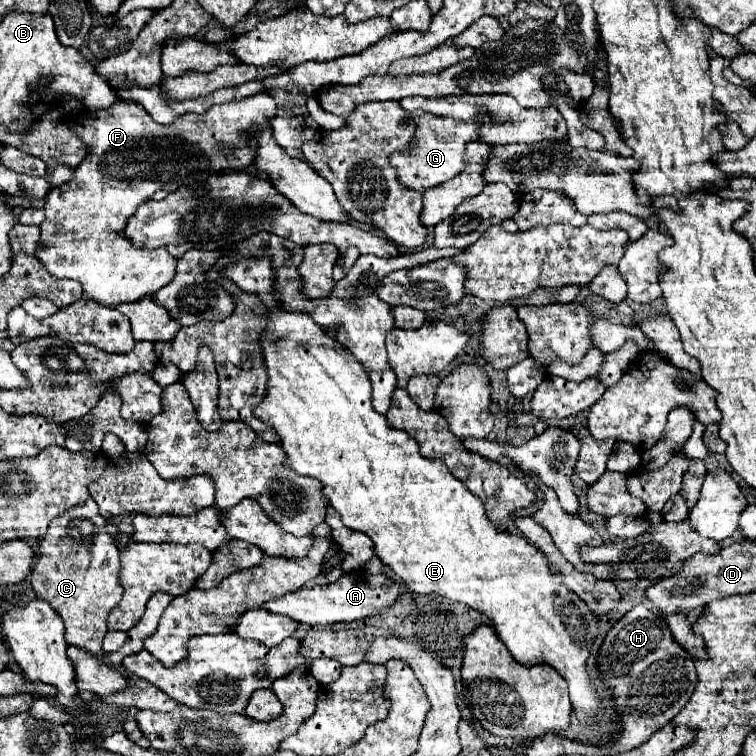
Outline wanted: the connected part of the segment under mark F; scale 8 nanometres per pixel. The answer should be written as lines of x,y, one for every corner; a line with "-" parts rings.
256,93
244,101
222,103
208,109
204,115
186,113
170,125
154,123
142,105
134,101
116,101
110,107
78,113
68,119
72,131
88,145
92,151
74,173
77,184
74,188
68,183
52,189
46,196
46,219
40,225
40,245
36,257
48,269
50,275
58,279
76,279
82,283
84,297
94,299
106,307
116,307
120,303
130,303
142,295
152,295
164,285
168,285
176,275
176,257
172,257
166,248
159,247
152,251
138,249
122,237
122,229
128,223
128,217
136,213
140,203
152,197
154,191
166,189
176,191
182,185
194,185
206,181
210,175
220,171
242,171
246,169
256,153
256,139
252,131
258,125
272,121
276,113
276,103
268,93

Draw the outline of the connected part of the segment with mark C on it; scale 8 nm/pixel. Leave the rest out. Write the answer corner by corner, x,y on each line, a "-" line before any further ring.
88,499
82,505
72,507
60,517
56,517
48,527
48,533
40,539
34,553
36,563
30,579
32,589
38,599
48,601
52,609
62,617
66,625
66,643
80,647
88,653
100,653
102,639
108,633
108,613
120,603
124,589
120,585
120,551
114,543
114,537
106,531
106,521
104,517
100,517
96,501

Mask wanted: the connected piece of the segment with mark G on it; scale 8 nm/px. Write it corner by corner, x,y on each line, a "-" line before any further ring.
412,113
408,121
416,125
416,141
412,141
412,149
408,149
408,153
392,153
390,161
396,167
400,185
424,193
424,189
450,181
464,169
464,149
468,143
478,139
480,125
476,125
476,121
464,123
450,117
436,117
432,113

